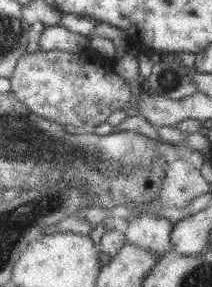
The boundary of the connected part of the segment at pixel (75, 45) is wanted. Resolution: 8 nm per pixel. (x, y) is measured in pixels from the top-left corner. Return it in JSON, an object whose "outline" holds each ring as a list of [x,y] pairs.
{"outline":[[[61,24],[46,27],[45,32],[41,34],[39,45],[43,51],[62,50],[76,53],[81,52],[85,46],[92,46],[91,37],[66,29]]]}

